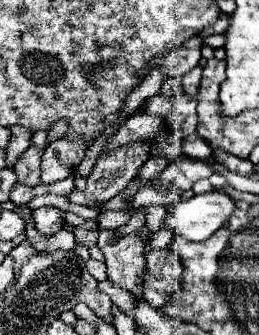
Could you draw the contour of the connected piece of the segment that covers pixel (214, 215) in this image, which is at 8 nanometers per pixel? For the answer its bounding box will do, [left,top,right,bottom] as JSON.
[163,193,235,241]

